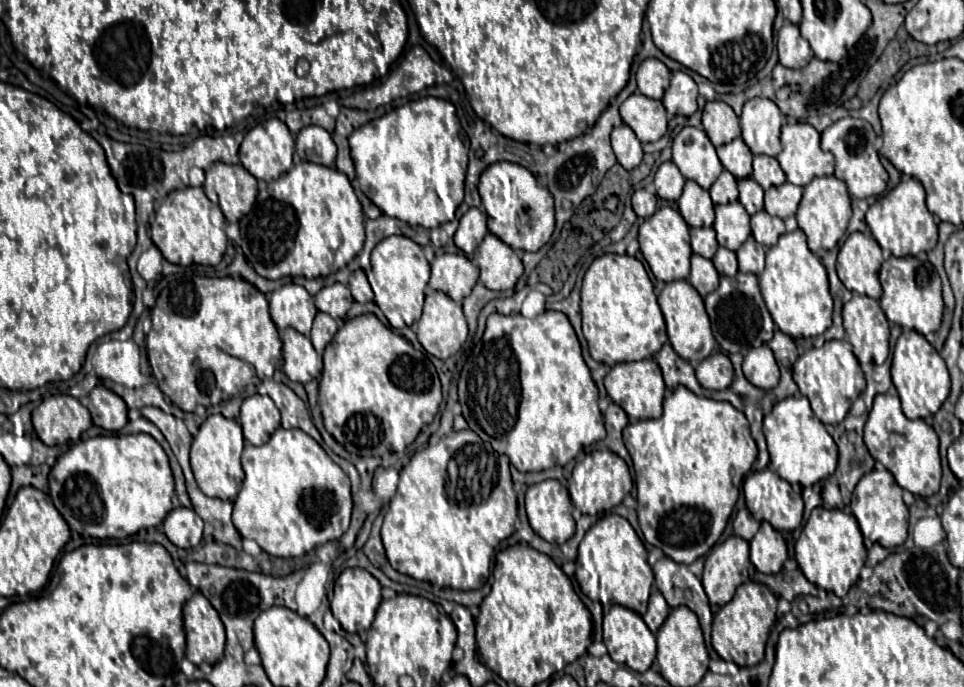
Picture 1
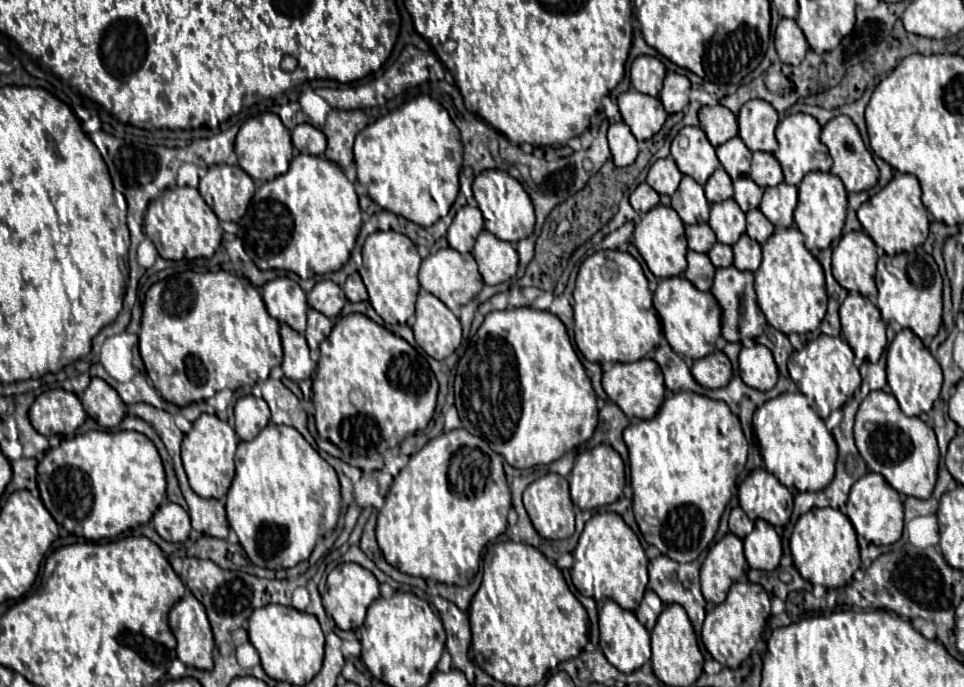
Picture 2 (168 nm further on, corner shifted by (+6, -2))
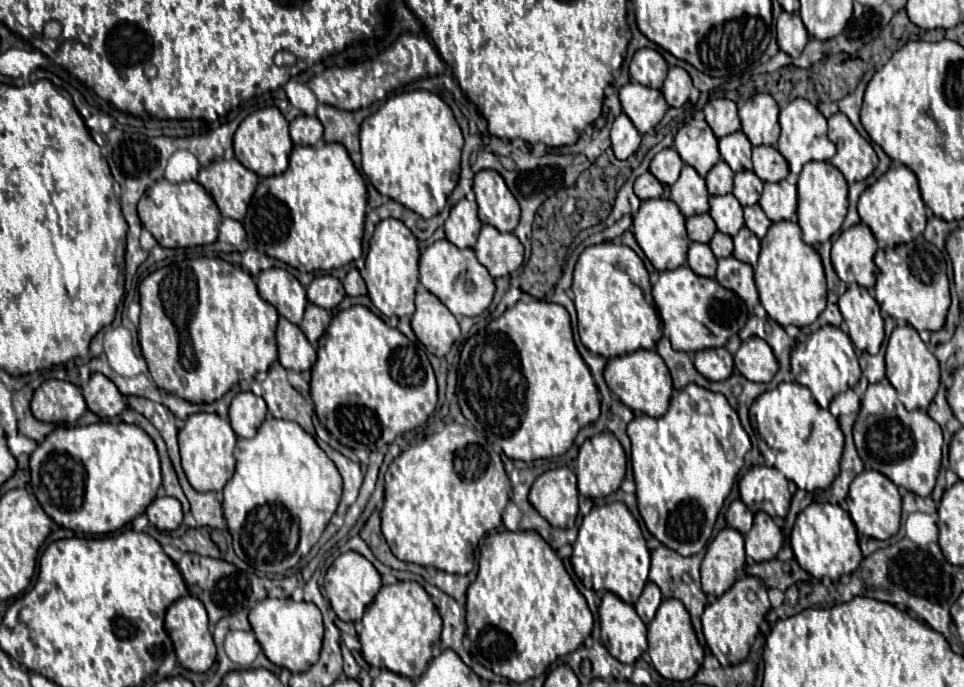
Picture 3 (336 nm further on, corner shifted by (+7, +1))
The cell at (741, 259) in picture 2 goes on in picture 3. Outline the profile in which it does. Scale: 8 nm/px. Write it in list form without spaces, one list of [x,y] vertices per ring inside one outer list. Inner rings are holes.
[[[741,227],[741,231],[733,237],[733,243],[735,243],[733,257],[737,257],[743,263],[749,263],[749,265],[757,263],[757,257],[759,257],[759,239],[747,227]]]

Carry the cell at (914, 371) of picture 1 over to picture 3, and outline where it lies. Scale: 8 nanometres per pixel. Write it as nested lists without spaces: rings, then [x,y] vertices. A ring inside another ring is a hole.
[[[897,325],[887,341],[887,379],[897,389],[905,409],[927,409],[939,389],[939,361],[911,325]]]

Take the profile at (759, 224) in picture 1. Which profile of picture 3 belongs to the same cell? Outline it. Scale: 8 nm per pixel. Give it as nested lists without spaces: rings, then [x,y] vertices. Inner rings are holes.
[[[759,205],[745,207],[745,225],[759,237],[763,239],[767,229],[771,227],[771,219],[765,215],[765,211]]]

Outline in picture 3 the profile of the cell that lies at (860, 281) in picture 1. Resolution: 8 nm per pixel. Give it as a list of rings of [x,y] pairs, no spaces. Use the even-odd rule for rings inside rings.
[[[865,223],[845,229],[831,249],[833,269],[845,283],[857,283],[861,287],[875,287],[875,263],[873,255],[877,251],[877,241]]]

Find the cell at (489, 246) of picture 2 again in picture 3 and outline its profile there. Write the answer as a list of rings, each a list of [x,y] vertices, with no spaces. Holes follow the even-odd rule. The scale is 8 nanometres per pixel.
[[[483,225],[473,251],[493,279],[513,273],[523,263],[519,239],[513,233],[499,233],[493,225]]]

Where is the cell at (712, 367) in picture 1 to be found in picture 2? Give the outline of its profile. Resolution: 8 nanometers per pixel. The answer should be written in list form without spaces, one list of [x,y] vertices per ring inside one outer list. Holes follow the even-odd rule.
[[[716,350],[710,356],[694,360],[692,376],[704,388],[722,388],[722,386],[726,386],[730,382],[732,364],[730,364],[730,360],[728,360],[728,356],[724,352]]]

